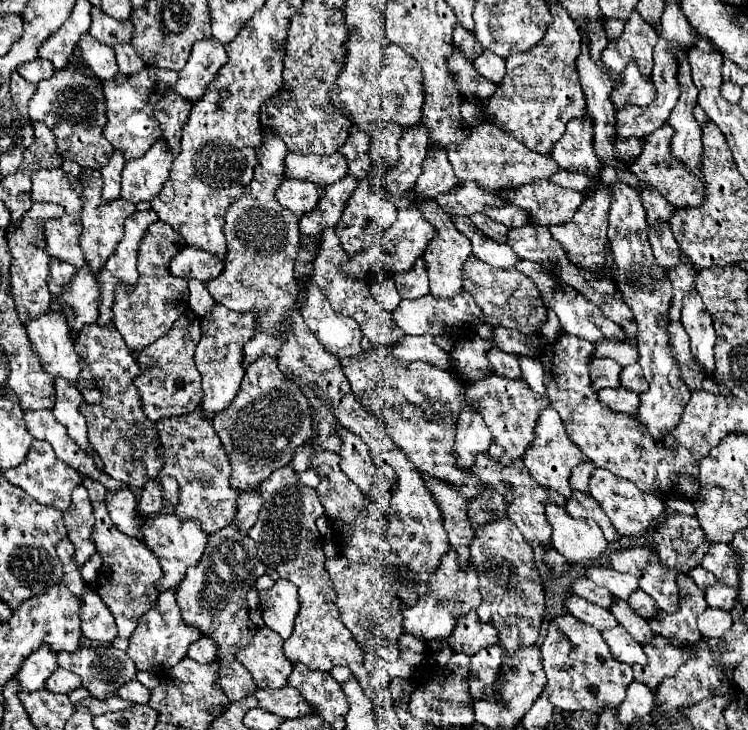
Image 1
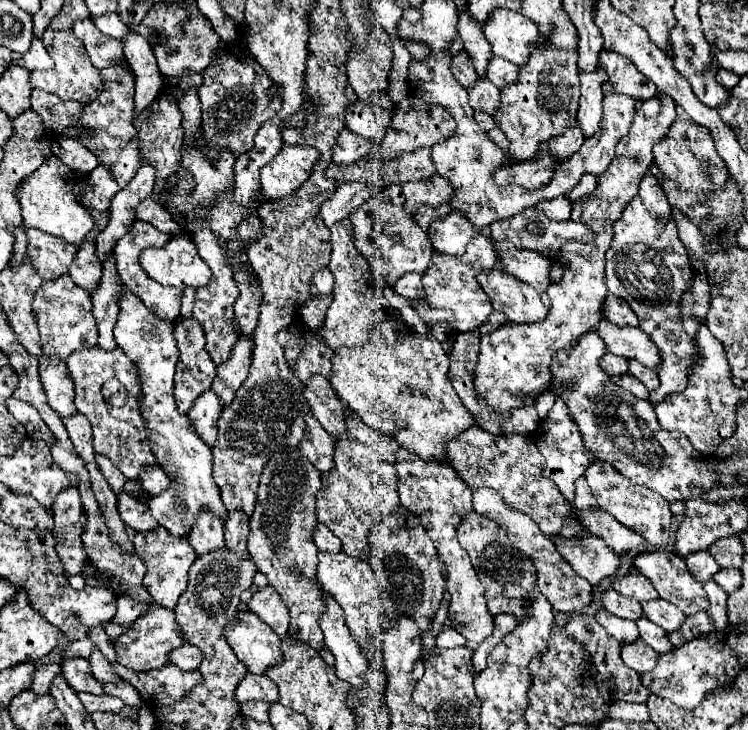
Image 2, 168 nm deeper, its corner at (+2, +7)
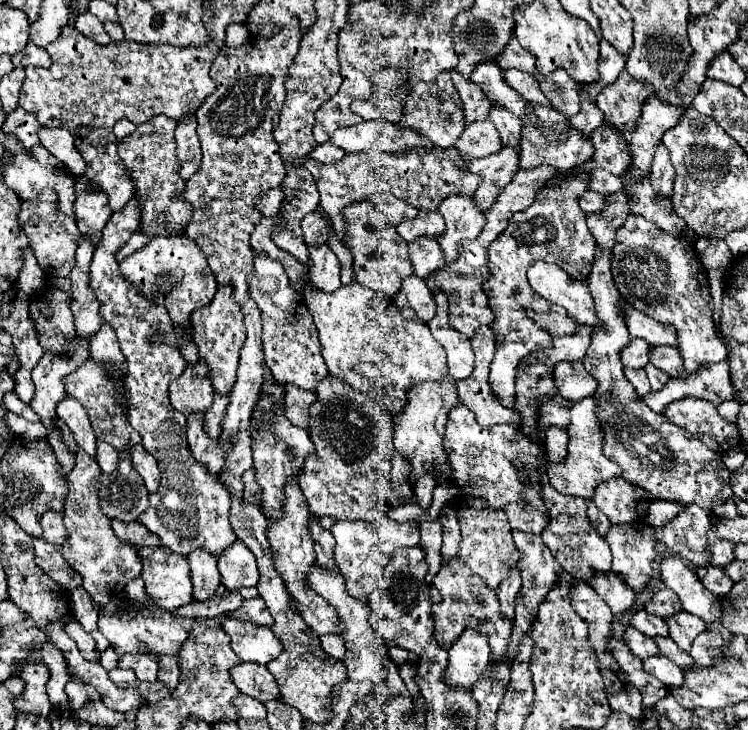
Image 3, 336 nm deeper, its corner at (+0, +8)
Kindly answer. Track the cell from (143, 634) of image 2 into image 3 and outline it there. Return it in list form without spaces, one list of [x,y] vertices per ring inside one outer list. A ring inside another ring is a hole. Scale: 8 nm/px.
[[[125,653],[119,657],[121,669],[133,669],[139,681],[157,681],[159,665],[157,665],[157,655],[153,653]]]

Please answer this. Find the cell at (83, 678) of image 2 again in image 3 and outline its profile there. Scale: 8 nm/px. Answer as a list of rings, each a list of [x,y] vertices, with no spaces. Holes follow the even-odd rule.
[[[71,679],[71,681],[65,685],[65,693],[67,693],[69,699],[71,699],[73,711],[77,711],[85,701],[99,699],[99,693],[97,693],[97,689],[93,689],[93,685],[83,683],[83,681],[75,681],[75,679]]]

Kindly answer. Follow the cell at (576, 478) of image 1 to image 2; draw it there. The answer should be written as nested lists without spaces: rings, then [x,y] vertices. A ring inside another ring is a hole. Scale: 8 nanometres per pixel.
[[[579,478],[577,482],[577,490],[575,490],[575,500],[573,506],[577,506],[577,510],[585,510],[585,508],[599,508],[595,502],[595,496],[591,494],[591,488],[587,486],[585,478]]]

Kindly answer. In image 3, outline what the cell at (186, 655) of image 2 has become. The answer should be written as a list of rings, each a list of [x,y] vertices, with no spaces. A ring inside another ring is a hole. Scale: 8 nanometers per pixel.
[[[165,655],[159,659],[159,679],[165,681],[165,685],[171,685],[171,689],[177,687],[179,675],[181,675],[181,667],[177,655]]]

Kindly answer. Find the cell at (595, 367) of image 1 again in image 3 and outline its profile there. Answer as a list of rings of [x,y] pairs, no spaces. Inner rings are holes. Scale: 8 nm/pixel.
[[[631,339],[629,345],[623,347],[623,351],[621,351],[621,363],[623,363],[623,367],[631,367],[631,369],[645,367],[649,363],[647,351],[649,351],[649,343],[647,341]]]

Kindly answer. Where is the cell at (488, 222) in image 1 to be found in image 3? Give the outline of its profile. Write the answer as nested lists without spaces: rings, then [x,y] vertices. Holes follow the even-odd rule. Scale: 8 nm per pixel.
[[[421,235],[409,243],[415,275],[421,279],[425,279],[433,269],[441,269],[445,263],[445,253],[441,251],[439,237],[441,235]]]

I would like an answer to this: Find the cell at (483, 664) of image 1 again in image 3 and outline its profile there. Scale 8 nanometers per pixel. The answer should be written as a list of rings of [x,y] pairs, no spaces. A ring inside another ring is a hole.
[[[513,573],[513,577],[507,577],[503,583],[501,583],[501,589],[497,591],[497,597],[499,597],[499,609],[501,613],[513,621],[513,601],[515,601],[515,595],[521,587],[521,577],[519,573]]]

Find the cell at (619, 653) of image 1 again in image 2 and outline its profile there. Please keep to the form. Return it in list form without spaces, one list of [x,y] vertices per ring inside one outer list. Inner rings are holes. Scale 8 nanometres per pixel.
[[[641,640],[635,644],[623,644],[621,656],[623,656],[623,662],[627,662],[627,666],[639,674],[651,672],[657,662],[657,652]]]

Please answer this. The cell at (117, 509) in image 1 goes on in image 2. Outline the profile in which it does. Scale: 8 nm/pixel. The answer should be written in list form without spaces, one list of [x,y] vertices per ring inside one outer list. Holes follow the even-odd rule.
[[[95,454],[95,458],[97,458],[97,462],[99,462],[99,470],[101,470],[101,474],[105,476],[105,480],[109,482],[111,490],[115,490],[115,494],[121,494],[121,492],[123,492],[123,482],[125,482],[123,474],[111,464],[109,458],[103,458],[101,454]]]

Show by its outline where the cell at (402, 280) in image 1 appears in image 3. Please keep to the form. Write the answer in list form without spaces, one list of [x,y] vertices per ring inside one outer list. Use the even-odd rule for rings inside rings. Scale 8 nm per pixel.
[[[411,275],[401,283],[399,293],[395,295],[395,303],[399,307],[413,307],[417,317],[425,323],[433,319],[437,313],[437,303],[433,299],[433,293],[427,289],[425,281],[419,279],[417,275]]]

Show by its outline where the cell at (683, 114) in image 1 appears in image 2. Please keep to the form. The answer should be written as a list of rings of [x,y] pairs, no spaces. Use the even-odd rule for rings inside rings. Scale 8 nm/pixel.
[[[677,106],[677,120],[671,124],[669,132],[653,146],[653,162],[659,166],[663,174],[663,190],[673,208],[677,208],[683,216],[687,216],[695,226],[703,228],[703,222],[711,218],[711,210],[705,204],[707,194],[725,186],[729,178],[729,170],[719,156],[715,142],[705,126],[691,122],[685,110]]]

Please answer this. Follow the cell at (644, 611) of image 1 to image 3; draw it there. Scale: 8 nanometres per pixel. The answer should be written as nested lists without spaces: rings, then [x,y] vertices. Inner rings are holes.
[[[679,611],[679,613],[673,613],[671,617],[665,617],[665,623],[669,625],[669,637],[683,651],[689,651],[691,641],[701,631],[705,631],[705,623],[701,619],[697,619],[697,617],[693,617],[691,613],[687,613],[687,611]]]

